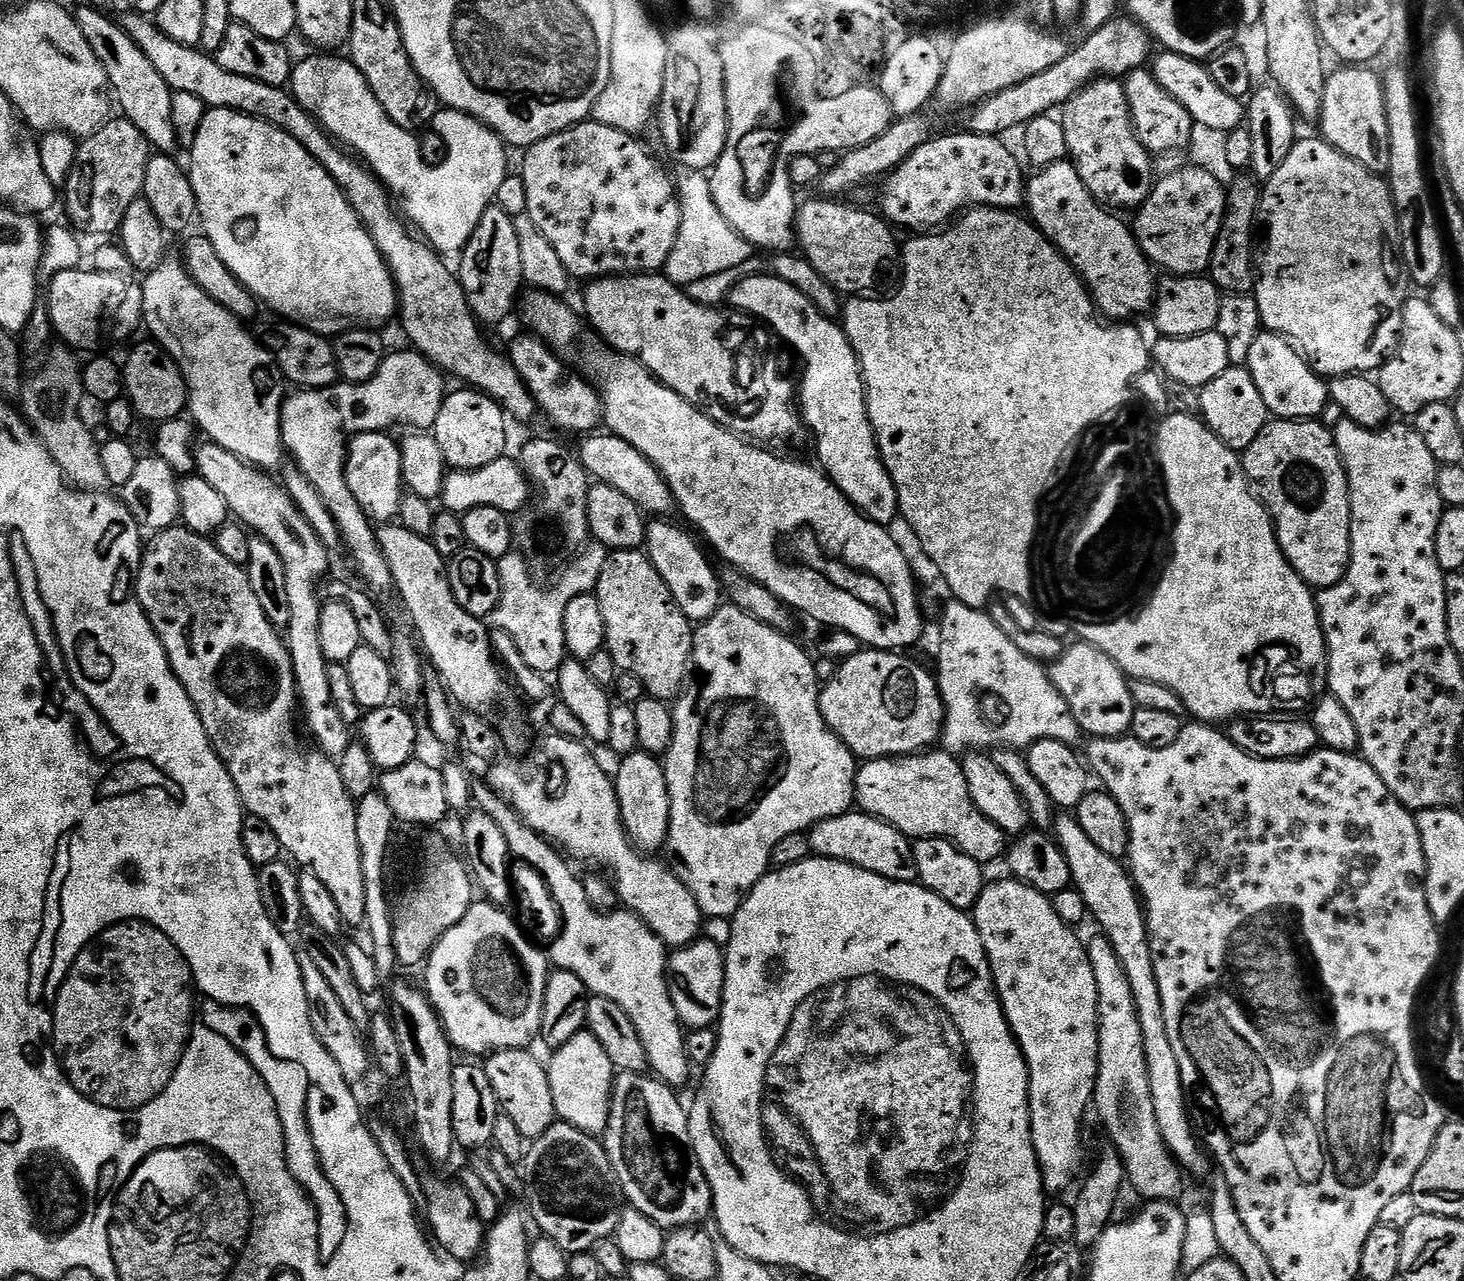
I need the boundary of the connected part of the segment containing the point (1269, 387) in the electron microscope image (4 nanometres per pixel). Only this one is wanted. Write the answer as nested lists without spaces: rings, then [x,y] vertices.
[[[1258,332],[1257,338],[1251,343],[1246,367],[1254,378],[1254,386],[1258,386],[1262,394],[1262,402],[1266,402],[1273,417],[1281,420],[1310,420],[1319,417],[1324,407],[1329,407],[1329,381],[1316,375],[1288,339],[1276,332]]]

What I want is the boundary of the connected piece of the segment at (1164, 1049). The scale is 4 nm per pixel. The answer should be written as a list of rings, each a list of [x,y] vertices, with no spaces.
[[[1060,814],[1055,817],[1054,839],[1070,866],[1071,887],[1082,898],[1087,915],[1096,919],[1096,924],[1100,927],[1097,929],[1110,942],[1110,946],[1114,946],[1114,954],[1118,954],[1118,962],[1122,962],[1122,970],[1126,970],[1126,978],[1130,978],[1138,1022],[1142,1025],[1142,1050],[1146,1050],[1146,1074],[1154,1104],[1154,1118],[1164,1144],[1189,1177],[1207,1177],[1210,1162],[1198,1139],[1194,1120],[1186,1103],[1182,1074],[1174,1058],[1174,1046],[1170,1046],[1170,1034],[1166,1034],[1162,994],[1158,994],[1158,978],[1154,974],[1154,958],[1150,954],[1148,922],[1136,885],[1133,884],[1127,867],[1117,857],[1103,853],[1098,850],[1098,846],[1094,846],[1094,842],[1090,842],[1086,830],[1082,830],[1075,815]]]

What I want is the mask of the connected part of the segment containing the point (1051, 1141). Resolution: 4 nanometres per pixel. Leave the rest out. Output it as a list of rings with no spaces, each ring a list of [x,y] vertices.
[[[1015,878],[1007,879],[996,880],[993,884],[992,881],[985,883],[976,907],[971,909],[970,915],[976,922],[976,929],[982,938],[982,946],[988,955],[988,965],[992,967],[992,981],[996,983],[996,994],[1000,998],[1000,1005],[1004,1007],[1004,1016],[1012,1027],[1012,1034],[1020,1043],[1024,1060],[1028,1064],[1028,1113],[1032,1119],[1032,1141],[1040,1163],[1045,1193],[1052,1194],[1052,1192],[1066,1191],[1072,1183],[1074,1183],[1073,1185],[1077,1183],[1078,1177],[1081,1175],[1080,1163],[1084,1160],[1084,1152],[1080,1149],[1080,1127],[1084,1124],[1084,1111],[1087,1108],[1089,1111],[1092,1104],[1092,1095],[1098,1074],[1098,1026],[1096,1025],[1098,986],[1094,982],[1094,970],[1090,970],[1087,947],[1082,943],[1082,940],[1080,944],[1079,938],[1072,933],[1075,931],[1069,925],[1064,924],[1062,918],[1058,918],[1051,899],[1044,893],[1034,890],[1029,884],[1022,884]]]

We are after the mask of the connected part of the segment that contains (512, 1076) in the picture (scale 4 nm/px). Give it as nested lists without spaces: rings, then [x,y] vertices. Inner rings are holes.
[[[507,1048],[493,1052],[483,1061],[486,1078],[494,1086],[494,1094],[500,1103],[501,1113],[517,1128],[517,1134],[525,1141],[537,1140],[546,1130],[557,1123],[556,1103],[552,1097],[552,1087],[548,1081],[547,1067],[539,1065],[527,1050]]]

